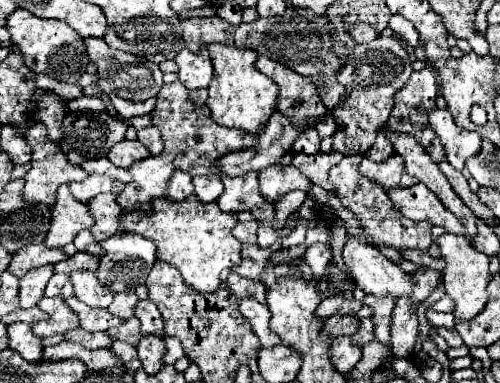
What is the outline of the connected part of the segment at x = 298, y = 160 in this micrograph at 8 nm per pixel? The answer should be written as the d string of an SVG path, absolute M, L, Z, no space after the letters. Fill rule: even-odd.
M292 151L292 165L296 169L300 169L300 173L306 173L306 177L310 177L312 183L324 187L326 191L334 191L330 187L330 181L328 181L328 171L330 167L338 165L342 161L342 153L314 153L314 155L306 155L306 153L296 153Z

